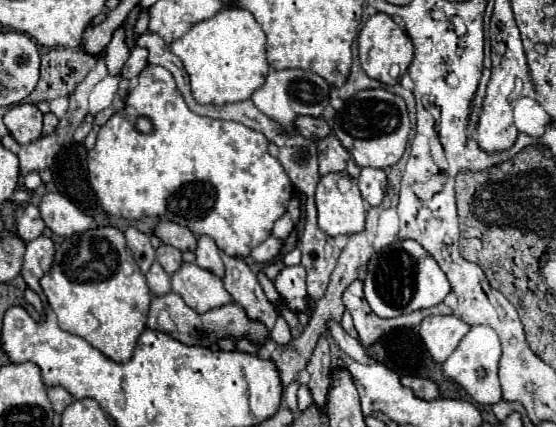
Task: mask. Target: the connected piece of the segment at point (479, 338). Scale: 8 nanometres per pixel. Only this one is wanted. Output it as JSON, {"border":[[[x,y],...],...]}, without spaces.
{"border":[[[472,326],[470,332],[462,338],[452,356],[442,364],[442,370],[448,378],[458,382],[478,404],[494,406],[502,400],[498,384],[498,360],[500,360],[500,340],[490,326]]]}

